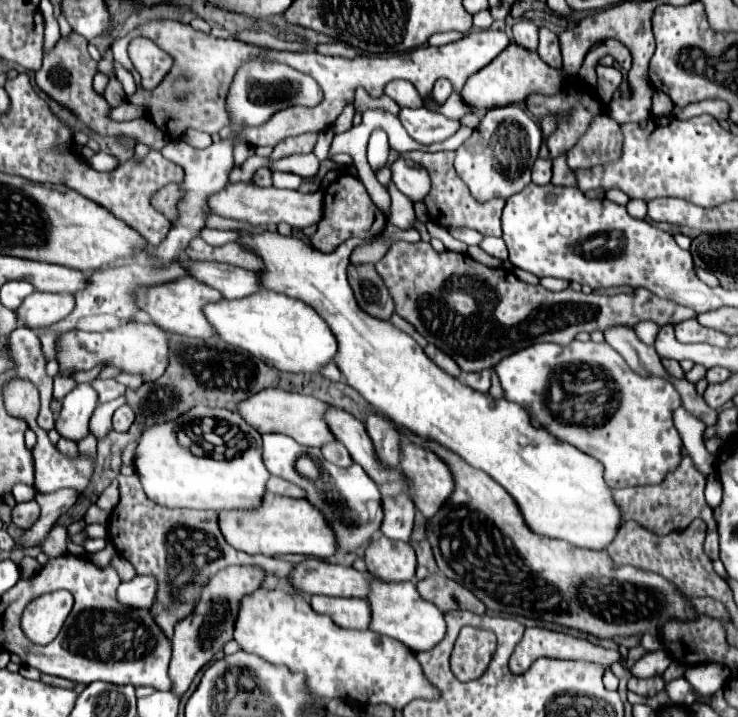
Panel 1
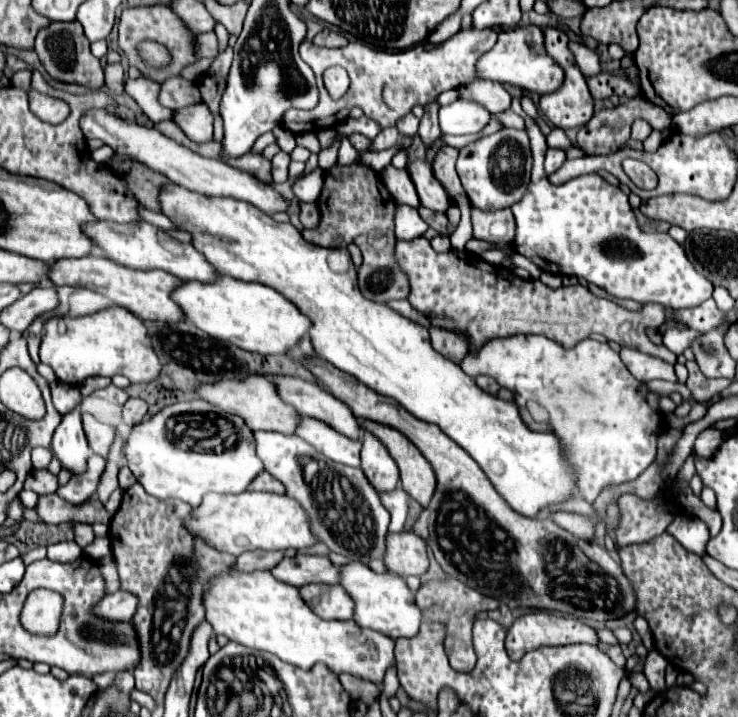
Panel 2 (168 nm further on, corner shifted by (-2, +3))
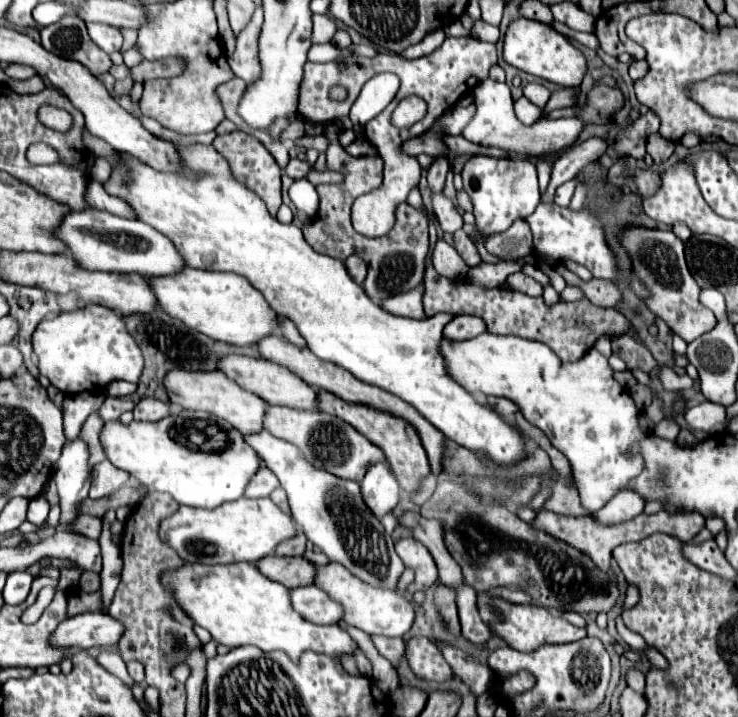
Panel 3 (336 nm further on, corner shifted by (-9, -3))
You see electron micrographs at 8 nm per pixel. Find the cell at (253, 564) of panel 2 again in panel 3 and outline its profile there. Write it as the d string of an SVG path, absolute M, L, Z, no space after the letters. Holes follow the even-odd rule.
M299 532L299 534L295 534L293 538L283 540L283 542L275 548L275 554L277 554L277 556L301 556L301 554L305 552L305 542L307 542L305 534Z

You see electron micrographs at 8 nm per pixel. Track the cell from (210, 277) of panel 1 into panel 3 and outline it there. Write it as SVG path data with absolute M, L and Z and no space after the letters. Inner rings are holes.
M71 210L55 232L71 254L71 258L85 270L105 270L105 272L137 272L145 278L165 276L185 268L179 252L173 248L173 242L167 240L155 228L139 222L127 220L101 210Z

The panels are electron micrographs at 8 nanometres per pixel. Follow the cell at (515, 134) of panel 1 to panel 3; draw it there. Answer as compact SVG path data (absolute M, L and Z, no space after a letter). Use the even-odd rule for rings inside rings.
M473 156L463 168L463 188L473 202L475 228L483 238L505 232L515 220L525 220L539 206L541 192L537 170L531 160L495 160L491 156Z

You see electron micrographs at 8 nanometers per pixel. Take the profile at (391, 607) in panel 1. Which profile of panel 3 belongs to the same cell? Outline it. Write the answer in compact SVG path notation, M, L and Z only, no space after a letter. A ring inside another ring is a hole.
M329 562L325 566L315 564L315 580L313 584L327 592L331 600L337 600L343 606L343 620L367 634L383 634L383 636L403 636L409 632L415 610L409 600L405 600L399 592L389 592L383 588L369 588L363 580L357 580L345 566L339 562Z

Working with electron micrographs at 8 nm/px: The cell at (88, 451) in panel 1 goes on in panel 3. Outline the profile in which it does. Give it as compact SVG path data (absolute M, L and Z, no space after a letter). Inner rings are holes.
M109 460L91 468L91 492L89 498L103 498L119 490L129 480L129 474L117 470Z

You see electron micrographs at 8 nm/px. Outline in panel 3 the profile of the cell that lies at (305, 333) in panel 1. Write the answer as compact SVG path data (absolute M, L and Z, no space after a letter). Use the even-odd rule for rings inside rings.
M185 266L173 276L151 276L149 288L157 296L157 304L169 316L213 340L253 346L263 336L279 334L277 314L265 304L261 292L233 272L207 272Z

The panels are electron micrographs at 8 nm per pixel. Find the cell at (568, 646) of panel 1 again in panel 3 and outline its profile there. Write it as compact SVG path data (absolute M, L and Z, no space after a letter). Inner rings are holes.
M487 592L477 594L477 610L479 610L481 620L491 628L491 632L501 636L511 648L515 648L519 652L533 652L543 644L565 644L565 642L575 642L575 640L581 640L587 636L587 632L583 628L577 628L577 626L569 624L567 620L553 616L543 606L511 604L507 600L489 596Z

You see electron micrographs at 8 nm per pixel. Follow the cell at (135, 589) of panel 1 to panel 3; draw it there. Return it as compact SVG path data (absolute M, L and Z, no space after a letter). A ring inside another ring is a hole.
M83 612L73 618L67 618L51 634L53 648L77 650L77 648L95 648L117 644L123 634L123 624L113 620L109 614L101 612Z

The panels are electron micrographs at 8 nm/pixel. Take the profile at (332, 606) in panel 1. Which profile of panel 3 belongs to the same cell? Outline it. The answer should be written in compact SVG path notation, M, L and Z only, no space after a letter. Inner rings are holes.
M313 584L293 588L289 596L293 610L313 624L337 624L341 620L341 606Z

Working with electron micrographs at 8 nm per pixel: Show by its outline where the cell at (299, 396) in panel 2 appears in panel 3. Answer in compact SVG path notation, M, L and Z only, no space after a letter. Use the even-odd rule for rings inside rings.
M227 354L217 362L217 368L231 378L233 382L237 382L241 388L257 394L259 398L267 400L269 404L279 404L279 406L289 406L289 408L299 408L299 410L311 410L315 412L315 400L317 394L315 390L305 384L299 376L293 376L293 372L289 372L287 368L273 364L269 360L263 358L253 358L253 356L239 356L239 354Z

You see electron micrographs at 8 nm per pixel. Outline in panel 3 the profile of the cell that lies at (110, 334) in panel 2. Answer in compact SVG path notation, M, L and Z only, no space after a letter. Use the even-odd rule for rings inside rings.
M87 304L85 308L73 312L59 312L53 320L43 320L33 332L33 354L37 356L39 372L47 376L49 382L65 394L91 392L91 388L105 388L113 380L137 382L143 372L141 350L137 348L137 342L129 336L129 332L125 332L125 322L121 320L121 314L99 304Z

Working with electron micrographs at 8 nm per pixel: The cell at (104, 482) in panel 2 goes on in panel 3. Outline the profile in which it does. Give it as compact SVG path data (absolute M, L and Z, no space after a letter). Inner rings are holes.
M107 512L103 516L103 536L99 538L101 550L103 550L103 570L101 570L101 612L107 614L107 608L113 600L113 594L117 590L119 584L119 576L121 576L121 556L119 556L119 548L111 542L111 532L109 532L109 524L115 520L115 512Z

